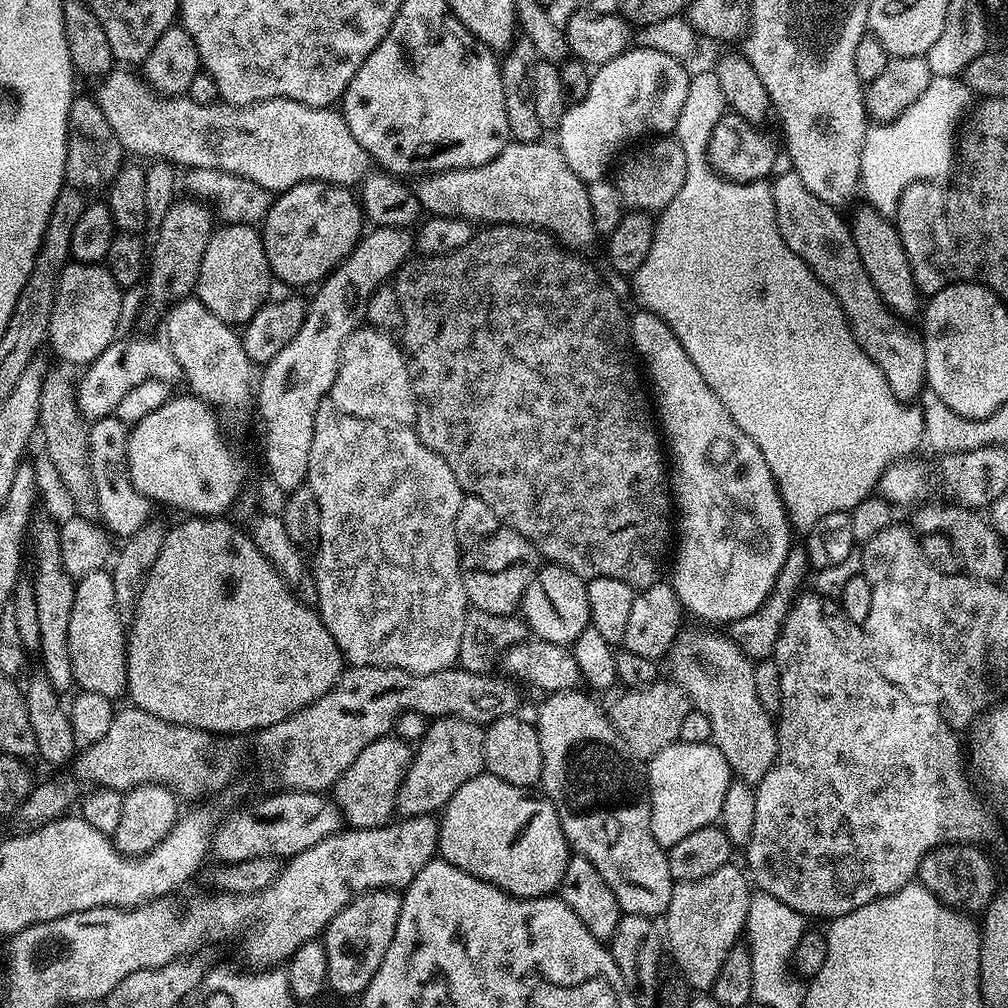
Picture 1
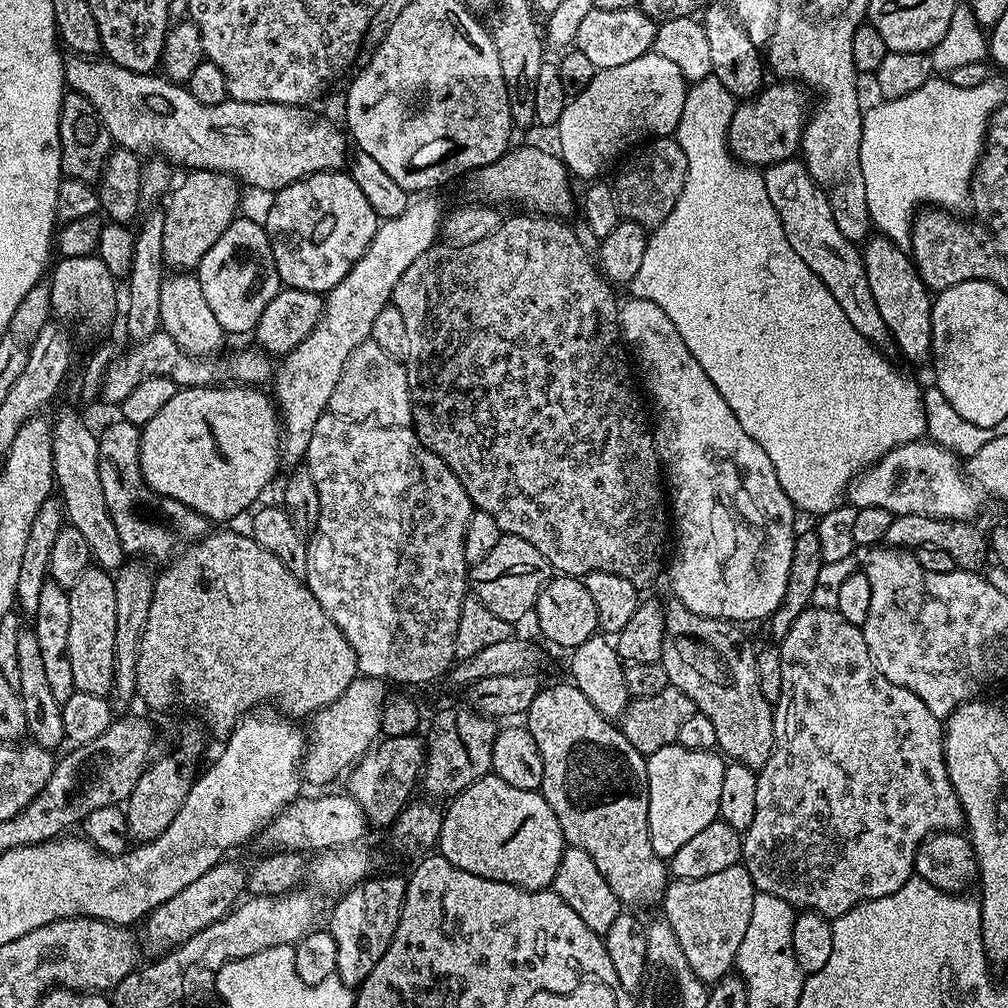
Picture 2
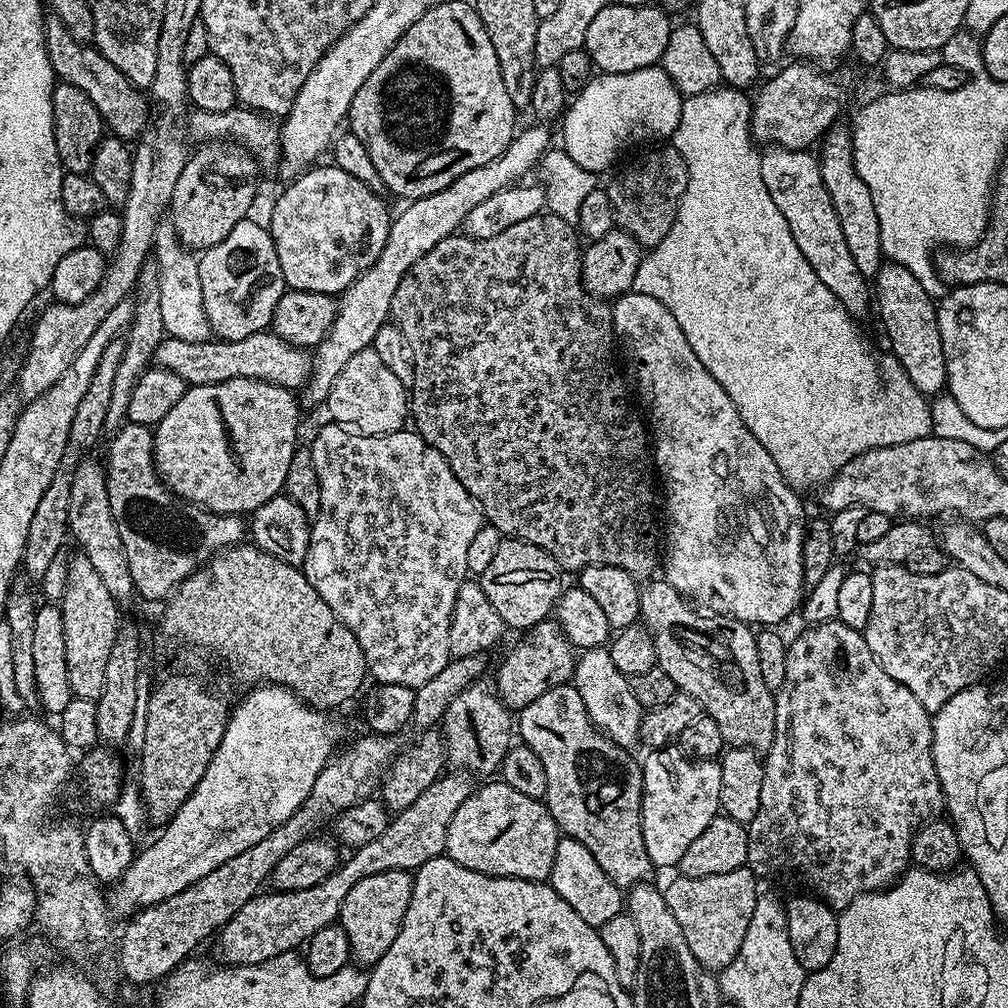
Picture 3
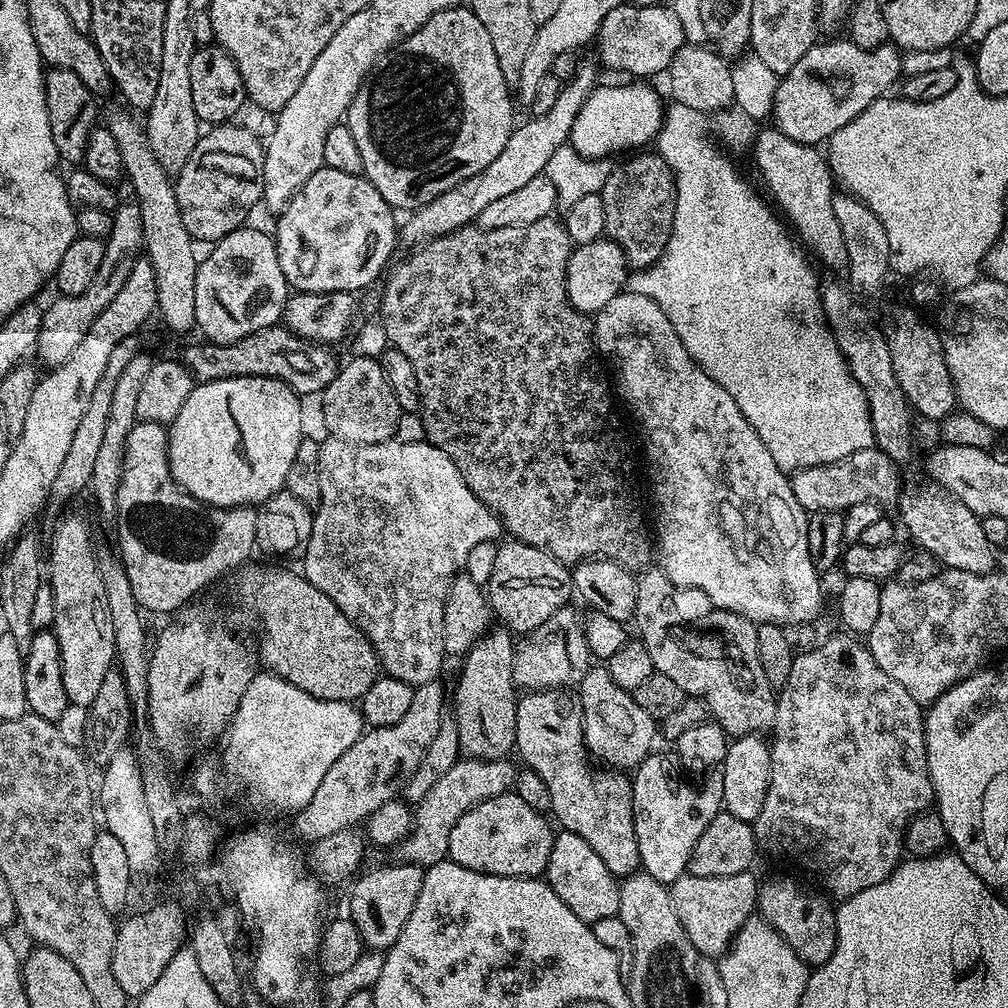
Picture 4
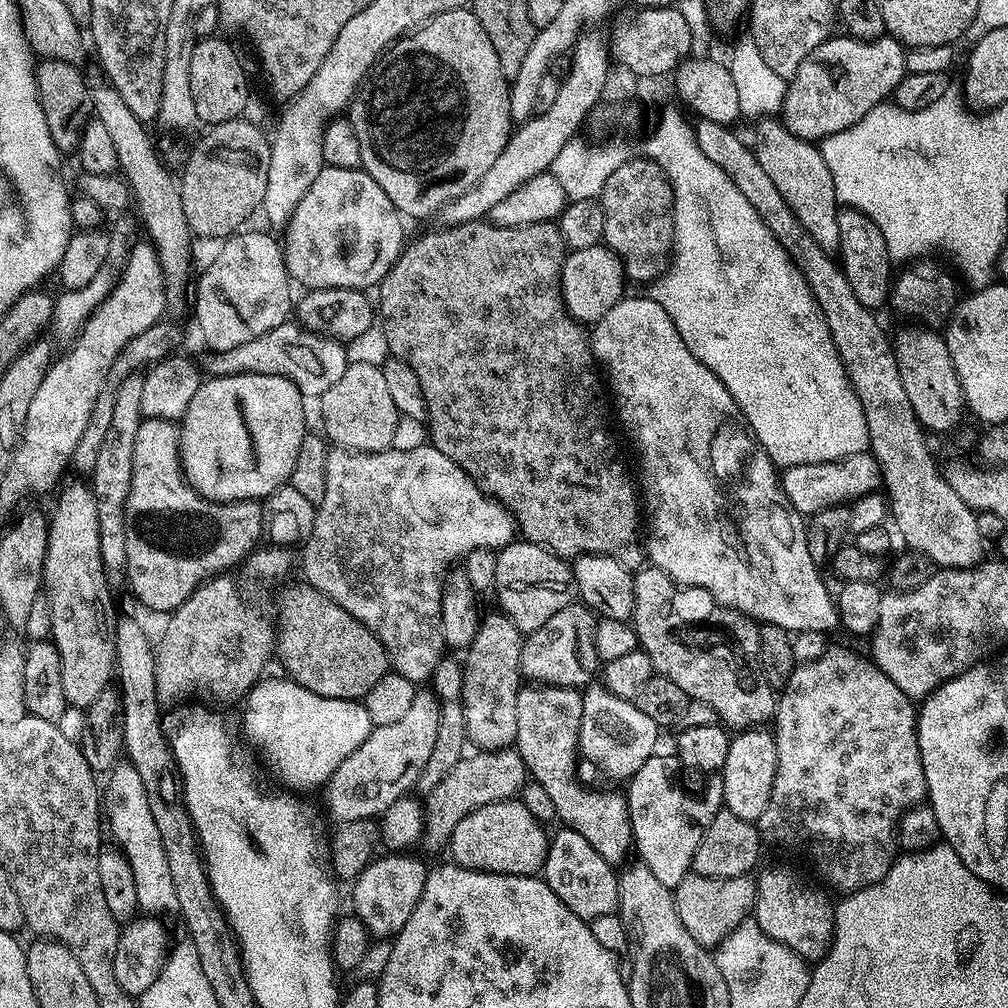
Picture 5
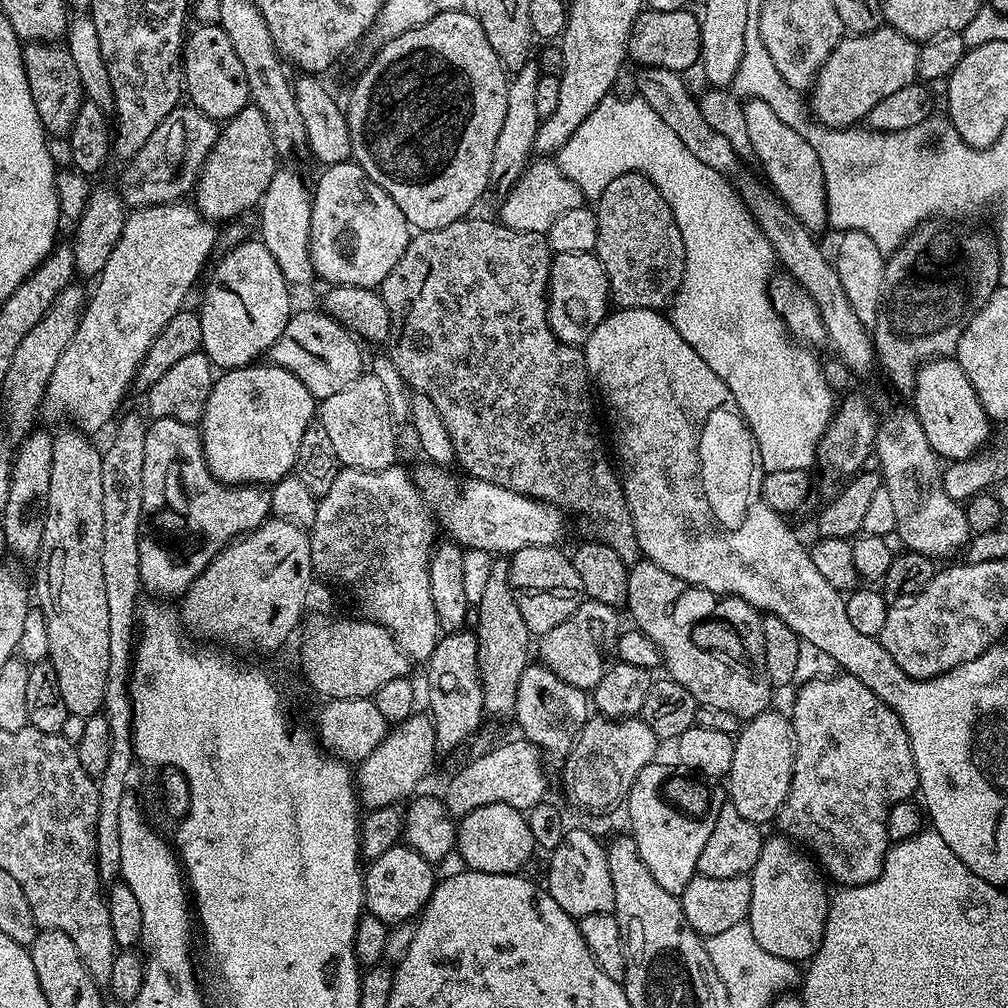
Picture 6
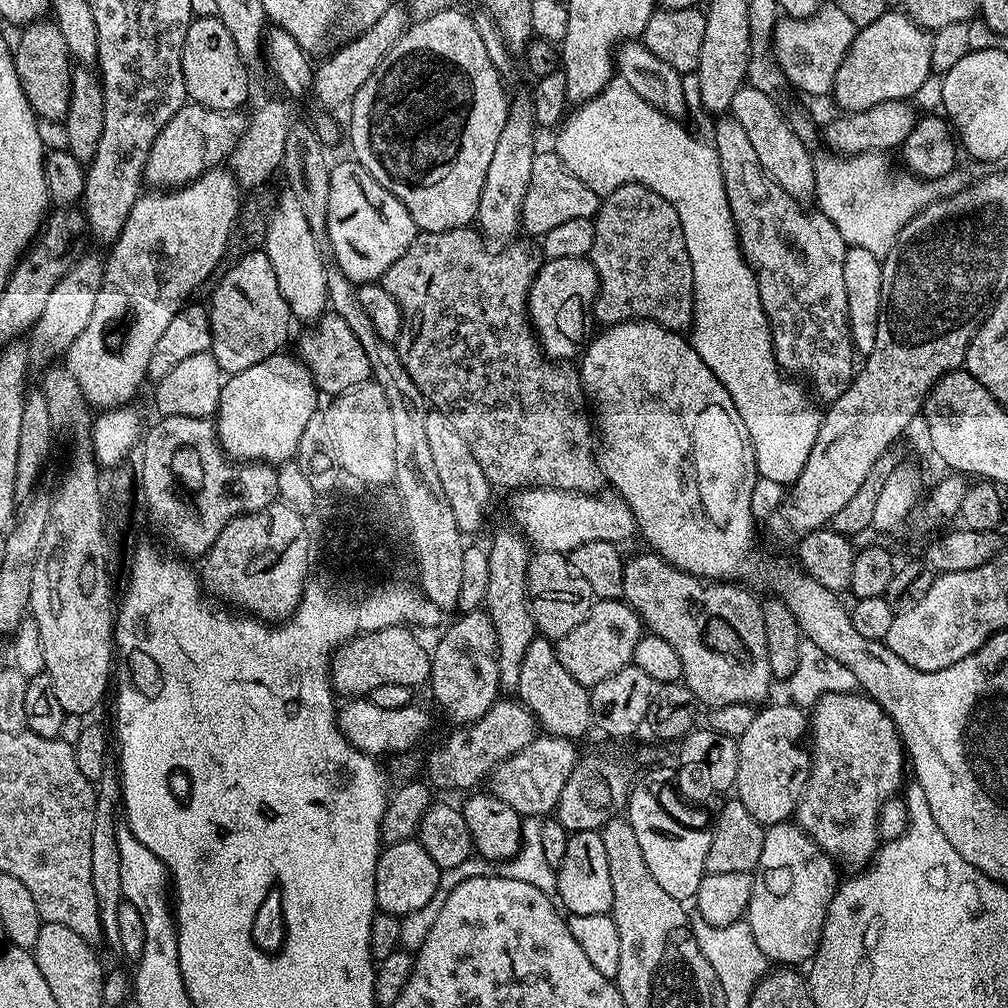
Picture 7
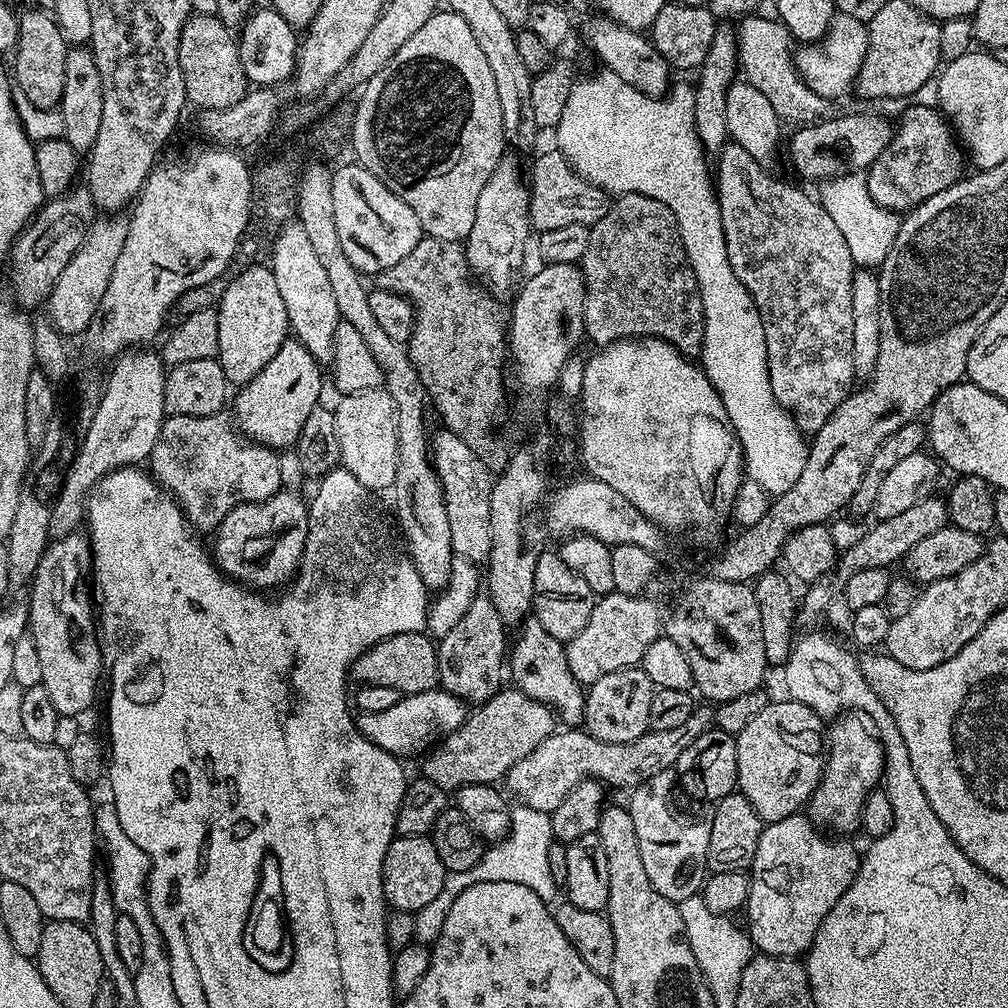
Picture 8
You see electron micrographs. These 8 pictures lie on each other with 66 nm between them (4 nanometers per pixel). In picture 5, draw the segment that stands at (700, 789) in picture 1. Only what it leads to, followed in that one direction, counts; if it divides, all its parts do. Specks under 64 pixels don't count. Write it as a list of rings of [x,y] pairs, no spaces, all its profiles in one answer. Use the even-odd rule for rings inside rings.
[[[654,754],[642,762],[640,769],[627,781],[626,799],[634,848],[637,853],[640,851],[639,859],[654,873],[654,878],[662,882],[662,886],[675,890],[682,878],[692,871],[694,850],[698,850],[706,826],[714,822],[714,814],[724,807],[724,778],[720,774],[709,775],[708,789],[701,800],[687,796],[676,785],[678,761],[675,755],[660,755]]]

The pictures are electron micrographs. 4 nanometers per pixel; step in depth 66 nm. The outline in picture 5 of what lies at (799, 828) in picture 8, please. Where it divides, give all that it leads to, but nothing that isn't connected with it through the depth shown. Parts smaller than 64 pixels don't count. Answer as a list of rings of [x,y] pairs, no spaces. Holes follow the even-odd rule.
[[[768,868],[755,877],[755,882],[754,919],[764,935],[775,944],[794,950],[803,960],[821,960],[832,944],[833,901],[828,901],[818,889],[811,888],[788,868]]]

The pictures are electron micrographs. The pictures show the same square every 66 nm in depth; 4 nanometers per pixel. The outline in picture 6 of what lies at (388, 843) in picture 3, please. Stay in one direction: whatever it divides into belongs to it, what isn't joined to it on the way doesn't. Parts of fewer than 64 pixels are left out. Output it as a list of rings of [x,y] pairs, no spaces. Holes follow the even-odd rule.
[[[517,738],[509,744],[500,744],[481,756],[476,756],[465,768],[452,776],[448,789],[442,792],[442,800],[453,817],[459,818],[478,810],[478,806],[505,804],[521,810],[529,810],[545,799],[548,780],[544,777],[542,753],[529,740]]]

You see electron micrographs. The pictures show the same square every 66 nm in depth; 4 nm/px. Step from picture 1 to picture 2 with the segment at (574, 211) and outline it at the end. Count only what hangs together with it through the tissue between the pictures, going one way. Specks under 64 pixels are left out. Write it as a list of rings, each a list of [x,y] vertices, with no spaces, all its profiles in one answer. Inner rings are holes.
[[[516,148],[498,157],[492,164],[484,168],[476,169],[472,180],[472,192],[477,201],[493,206],[504,206],[507,200],[513,200],[516,204],[525,204],[525,209],[542,216],[555,216],[568,218],[572,212],[572,184],[568,168],[555,151],[547,152],[544,148]]]

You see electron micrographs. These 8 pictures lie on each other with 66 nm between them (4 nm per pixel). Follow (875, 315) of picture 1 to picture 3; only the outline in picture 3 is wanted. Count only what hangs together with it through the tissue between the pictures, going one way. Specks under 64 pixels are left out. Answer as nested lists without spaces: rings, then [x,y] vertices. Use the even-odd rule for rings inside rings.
[[[773,147],[765,152],[768,153],[760,156],[762,182],[766,182],[766,190],[770,190],[774,206],[782,210],[782,218],[786,218],[790,234],[794,234],[794,242],[798,242],[802,258],[810,262],[810,270],[814,270],[814,274],[826,282],[826,290],[830,290],[830,294],[842,302],[842,306],[853,318],[861,318],[868,311],[871,313],[874,308],[874,292],[869,277],[858,270],[858,265],[846,247],[846,238],[842,235],[834,202],[830,202],[830,194],[822,182],[819,159],[803,148],[790,150]]]

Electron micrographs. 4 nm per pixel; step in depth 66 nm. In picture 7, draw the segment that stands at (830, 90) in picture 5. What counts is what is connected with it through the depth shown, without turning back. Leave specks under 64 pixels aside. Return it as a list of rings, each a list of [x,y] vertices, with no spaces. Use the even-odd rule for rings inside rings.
[[[886,10],[878,18],[878,22],[870,22],[870,26],[859,29],[852,43],[852,49],[846,54],[842,66],[838,66],[834,97],[836,104],[845,113],[870,110],[870,106],[878,106],[878,102],[887,100],[911,101],[912,95],[933,75],[930,62],[931,35],[919,24],[912,21],[899,10]]]

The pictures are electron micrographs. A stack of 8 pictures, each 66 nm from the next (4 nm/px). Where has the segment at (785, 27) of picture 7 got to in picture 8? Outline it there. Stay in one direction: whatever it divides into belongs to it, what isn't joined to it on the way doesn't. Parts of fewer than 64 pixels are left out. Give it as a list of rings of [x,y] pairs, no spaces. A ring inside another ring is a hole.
[[[837,12],[828,24],[828,32],[820,39],[804,42],[795,49],[796,72],[804,79],[804,84],[814,94],[826,102],[853,91],[856,75],[868,53],[868,26],[865,21],[850,18],[850,14]]]

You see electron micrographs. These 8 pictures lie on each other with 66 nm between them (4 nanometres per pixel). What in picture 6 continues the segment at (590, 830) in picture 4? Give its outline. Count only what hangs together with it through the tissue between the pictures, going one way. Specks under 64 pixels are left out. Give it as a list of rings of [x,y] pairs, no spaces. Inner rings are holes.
[[[529,662],[526,670],[522,670],[522,678],[518,678],[518,698],[516,699],[514,720],[520,723],[520,728],[524,731],[521,732],[523,739],[535,744],[541,753],[567,753],[572,747],[572,741],[578,731],[578,726],[589,719],[589,716],[590,696],[585,689],[570,686],[570,682],[562,682],[562,678],[558,678],[558,674],[554,674],[546,665],[539,662]]]

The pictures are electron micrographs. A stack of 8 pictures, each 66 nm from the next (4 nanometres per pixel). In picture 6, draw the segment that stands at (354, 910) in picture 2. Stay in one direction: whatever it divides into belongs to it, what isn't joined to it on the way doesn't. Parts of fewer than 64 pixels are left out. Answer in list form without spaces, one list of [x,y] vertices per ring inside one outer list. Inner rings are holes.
[[[407,846],[386,850],[386,854],[369,863],[364,872],[364,906],[367,915],[389,926],[419,917],[438,883],[438,875],[432,868],[435,868],[433,861],[422,858],[422,854]]]

